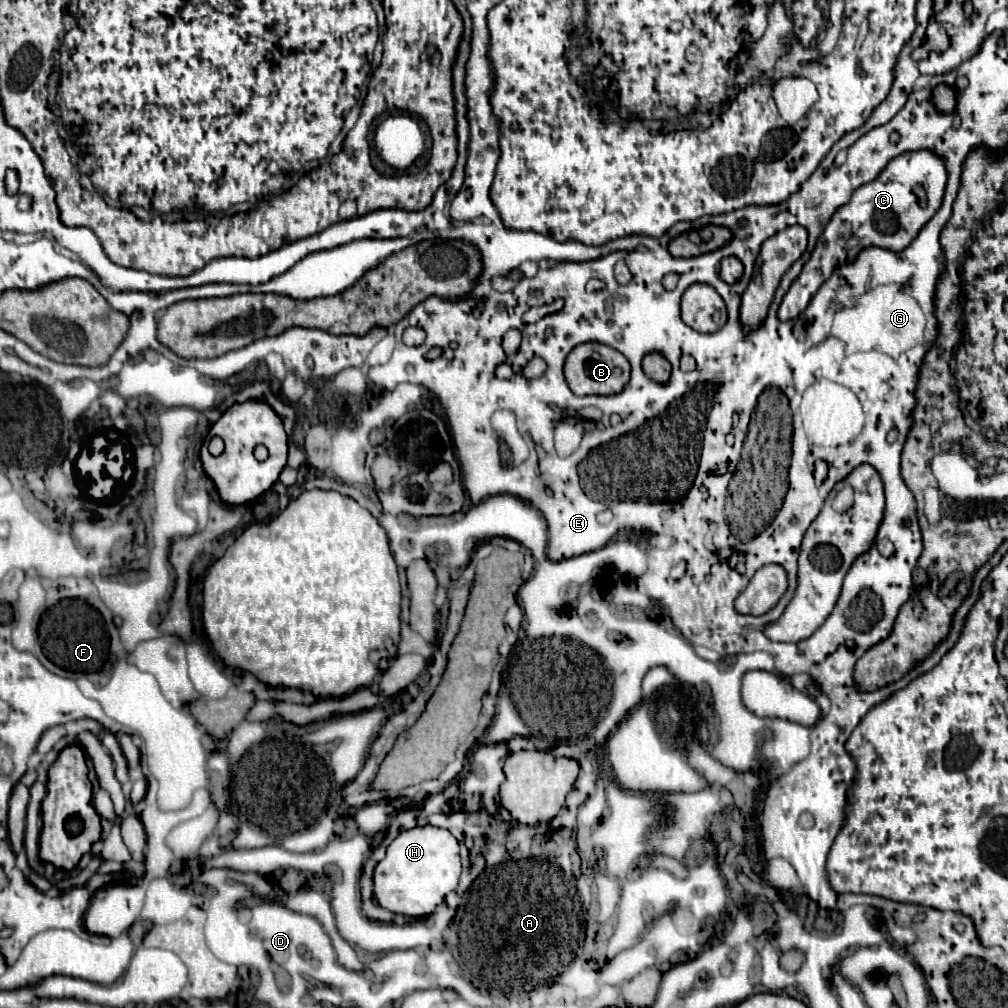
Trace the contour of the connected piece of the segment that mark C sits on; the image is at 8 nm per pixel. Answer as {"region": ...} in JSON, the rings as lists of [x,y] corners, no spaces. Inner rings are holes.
{"region":[[[920,150],[920,152],[906,152],[894,158],[880,172],[876,180],[860,186],[852,194],[850,202],[834,212],[822,236],[818,238],[818,244],[810,260],[804,264],[800,276],[792,282],[790,290],[786,292],[778,308],[778,318],[792,320],[798,314],[802,314],[812,296],[818,292],[818,288],[832,276],[836,266],[848,264],[852,254],[870,246],[886,248],[892,252],[904,250],[918,236],[922,226],[938,212],[944,196],[944,186],[946,186],[946,168],[942,158],[938,158],[936,154]],[[916,186],[922,186],[926,190],[926,204],[922,204],[920,198],[914,194]]]}

